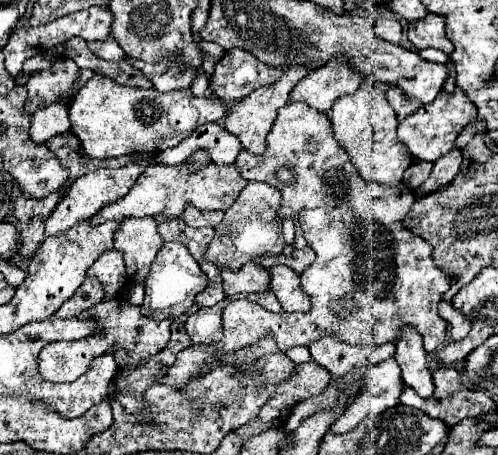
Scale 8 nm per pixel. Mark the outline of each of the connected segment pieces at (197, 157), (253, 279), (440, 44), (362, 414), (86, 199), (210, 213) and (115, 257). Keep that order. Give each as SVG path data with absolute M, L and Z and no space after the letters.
M196 150L196 152L188 158L188 164L190 164L190 170L192 170L192 172L202 170L204 164L208 164L208 162L212 162L212 160L210 160L210 154L208 154L206 150Z
M254 262L244 264L244 268L240 268L240 272L220 268L220 274L222 274L222 284L224 284L226 296L234 296L240 292L258 292L258 290L270 288L268 270Z
M428 14L424 20L416 20L408 24L408 40L418 48L438 48L446 54L453 52L452 42L444 32L444 18L436 14Z
M388 358L388 360L368 368L366 380L368 380L368 392L358 396L346 408L346 412L340 416L340 420L336 420L332 424L332 428L330 428L332 432L336 432L336 434L348 432L348 430L356 428L360 424L360 420L364 420L368 414L380 414L386 408L392 408L394 404L398 404L404 382L400 376L400 366L396 364L394 358Z
M128 164L124 168L116 168L116 170L110 170L110 168L100 168L96 172L90 172L86 176L80 176L72 188L68 190L68 194L56 204L56 208L52 210L52 214L48 216L46 220L46 236L60 236L62 232L66 232L68 228L72 228L72 224L76 222L82 222L82 220L88 220L92 218L102 206L106 204L112 204L120 198L124 198L130 188L134 186L136 178L144 172L144 164Z
M188 204L182 218L192 228L204 228L204 226L218 226L224 218L224 212L222 210L198 210L192 204Z
M116 250L104 252L92 264L92 268L88 270L88 276L100 278L100 282L104 284L108 300L118 296L122 292L122 288L126 286L126 268L124 268L122 252L116 252Z

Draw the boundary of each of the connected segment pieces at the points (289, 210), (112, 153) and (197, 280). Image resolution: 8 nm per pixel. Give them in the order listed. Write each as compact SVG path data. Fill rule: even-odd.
M288 102L278 110L278 118L268 134L268 148L264 156L248 156L240 152L236 158L236 168L242 178L246 180L260 180L270 186L276 186L282 192L282 206L280 206L280 220L298 216L308 246L314 248L316 260L308 266L306 272L300 274L302 278L302 292L310 296L310 310L308 312L280 312L272 314L258 306L256 302L248 300L234 300L224 308L224 336L220 342L210 346L196 346L178 352L176 362L166 370L158 372L158 380L180 390L188 380L198 376L200 372L210 372L220 366L220 354L230 354L242 350L246 346L254 346L264 334L272 334L276 338L276 346L286 352L294 346L310 346L324 334L334 334L338 340L356 346L380 346L386 342L396 344L398 332L404 326L414 328L422 340L426 352L434 352L446 338L446 322L438 316L438 302L442 294L450 288L450 280L446 274L434 266L432 262L432 246L418 236L412 236L406 228L402 228L400 220L408 214L410 206L414 204L414 194L406 186L406 182L398 186L384 186L364 180L360 172L354 168L348 152L340 146L340 142L332 134L332 122L326 114L316 112L306 102ZM280 166L290 166L296 170L298 182L294 186L276 184L276 170Z
M94 74L70 104L72 130L82 148L92 158L118 158L132 152L156 154L178 146L198 126L218 122L228 114L228 106L218 98L196 98L190 90L158 92L156 88L128 88L106 76Z
M168 242L156 254L156 260L152 262L152 268L144 280L146 298L140 310L144 316L152 320L164 320L164 318L176 320L190 312L190 308L194 306L196 294L200 294L206 286L208 286L206 276L200 272L200 266L196 264L188 248L184 248L184 244L180 242Z

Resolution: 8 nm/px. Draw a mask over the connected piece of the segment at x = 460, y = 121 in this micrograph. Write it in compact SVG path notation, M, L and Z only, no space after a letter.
M456 88L452 94L450 92L440 92L440 96L436 96L434 102L420 106L414 114L406 116L400 122L398 136L408 146L412 156L416 156L418 160L424 160L424 162L436 162L440 156L448 154L454 148L456 136L476 116L478 116L478 110L470 102L470 98L466 96L466 92L462 88Z

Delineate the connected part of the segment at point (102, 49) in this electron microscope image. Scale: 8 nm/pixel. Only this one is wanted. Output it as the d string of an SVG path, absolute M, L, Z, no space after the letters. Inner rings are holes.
M108 36L106 40L88 42L88 48L90 48L92 54L96 54L98 58L104 58L104 60L128 60L128 62L130 62L130 58L126 56L112 36Z

